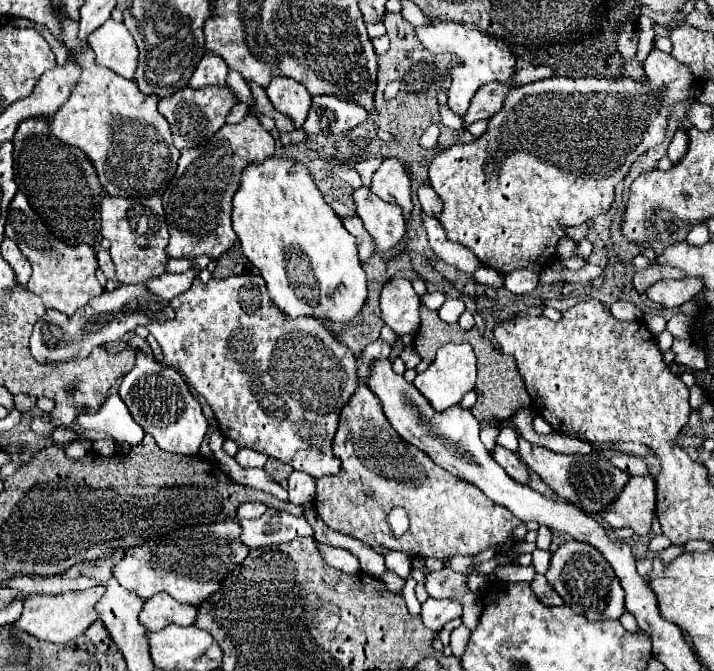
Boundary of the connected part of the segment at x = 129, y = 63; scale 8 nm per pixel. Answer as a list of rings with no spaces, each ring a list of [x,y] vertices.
[[[107,20],[99,30],[89,36],[89,44],[97,56],[99,66],[105,66],[119,76],[133,80],[135,68],[139,64],[139,52],[125,24]]]

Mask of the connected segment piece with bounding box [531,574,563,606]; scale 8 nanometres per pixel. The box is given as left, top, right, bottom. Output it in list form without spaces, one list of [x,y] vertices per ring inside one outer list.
[[[536,574],[531,584],[533,584],[533,592],[539,596],[539,600],[543,600],[543,604],[547,604],[547,606],[559,606],[559,604],[563,604],[561,596],[549,586],[544,575]]]

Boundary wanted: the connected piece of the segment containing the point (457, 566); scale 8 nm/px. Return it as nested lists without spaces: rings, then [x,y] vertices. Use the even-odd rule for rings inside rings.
[[[453,556],[453,558],[451,558],[447,564],[449,564],[449,566],[451,566],[455,572],[467,574],[475,562],[473,562],[473,558],[469,558],[469,556]]]

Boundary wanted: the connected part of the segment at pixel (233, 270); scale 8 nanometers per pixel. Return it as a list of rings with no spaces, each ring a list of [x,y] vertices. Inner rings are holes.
[[[239,242],[235,246],[231,246],[231,250],[227,250],[219,260],[217,260],[217,266],[213,270],[213,276],[215,278],[227,278],[231,274],[247,274],[251,272],[251,262],[243,256],[241,248],[239,248]]]

